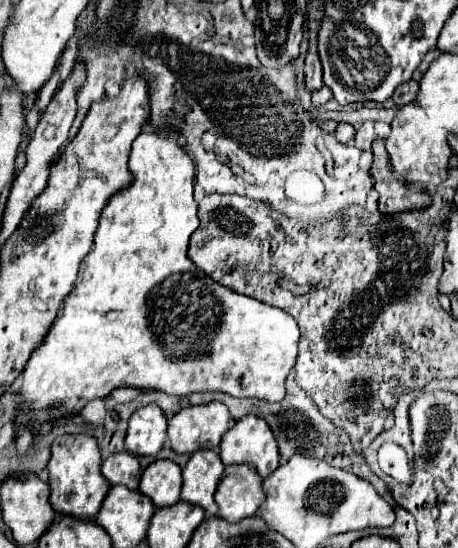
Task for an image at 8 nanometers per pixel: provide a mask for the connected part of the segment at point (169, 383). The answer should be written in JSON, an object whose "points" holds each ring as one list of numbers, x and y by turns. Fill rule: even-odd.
{"points":[[167,130,167,136,143,132,133,142,133,150,131,150,131,158,129,158,129,168,131,168,131,174,135,176,133,184,129,188,113,194,111,200,107,202,107,206,103,208,101,218,99,218,99,228,95,232,95,244,93,244,91,252,83,258,85,272,83,272,81,280,77,282,77,286,63,300,63,304,61,304,61,308,57,312,57,318,55,318,53,326,49,328,49,334,35,348,35,352,31,354,31,358,29,358,25,370,23,370,21,386,17,390,17,394,19,394,17,410,23,410,23,412,29,410,31,412,29,420,23,424,27,430,41,432,43,426,51,426,59,418,75,416,75,414,79,414,83,410,83,406,89,400,107,398,119,386,129,386,129,388,139,388,139,390,161,390,161,392,173,394,173,396,189,396,193,392,213,390,213,392,225,392,225,394,239,396,239,398,263,398,263,400,269,400,269,402,283,400,283,396,285,396,285,378,291,372,291,368,295,366,295,358,297,358,299,326,285,310,269,306,269,304,259,302,255,298,237,294,237,292,229,290,227,286,211,280,211,276,207,276,203,270,199,270,191,262,191,258,187,256,189,238,199,226,197,202,193,200,195,164,187,156,183,146,179,146,177,140,179,140,179,134]]}

